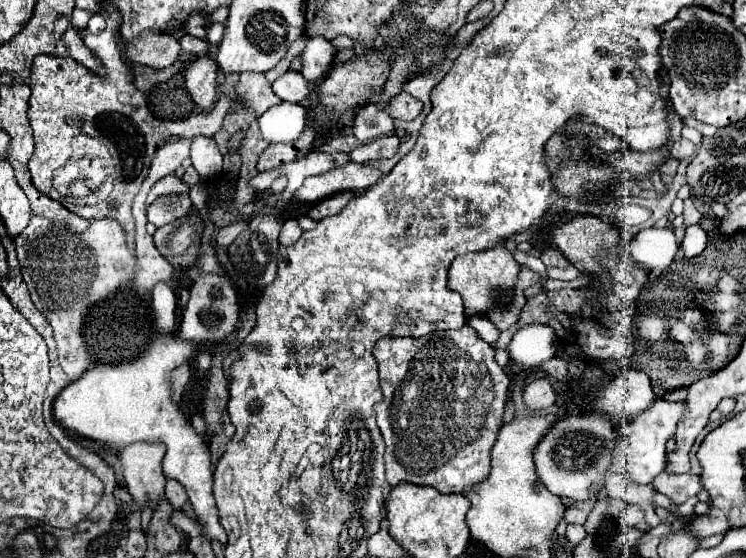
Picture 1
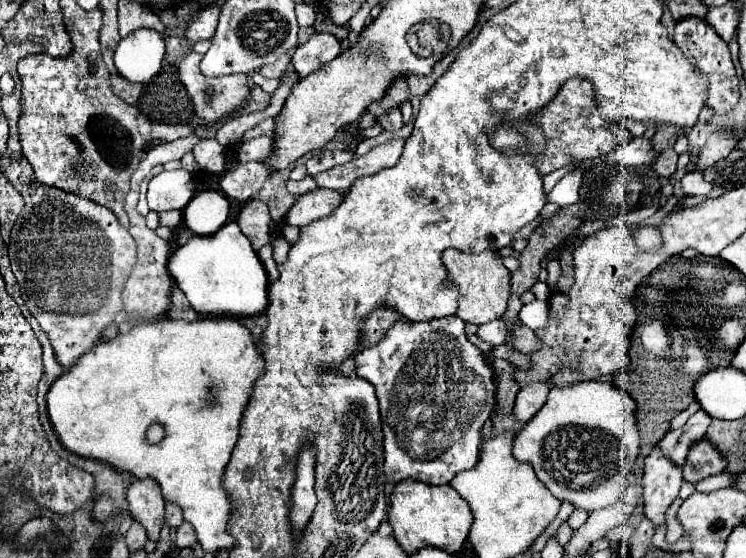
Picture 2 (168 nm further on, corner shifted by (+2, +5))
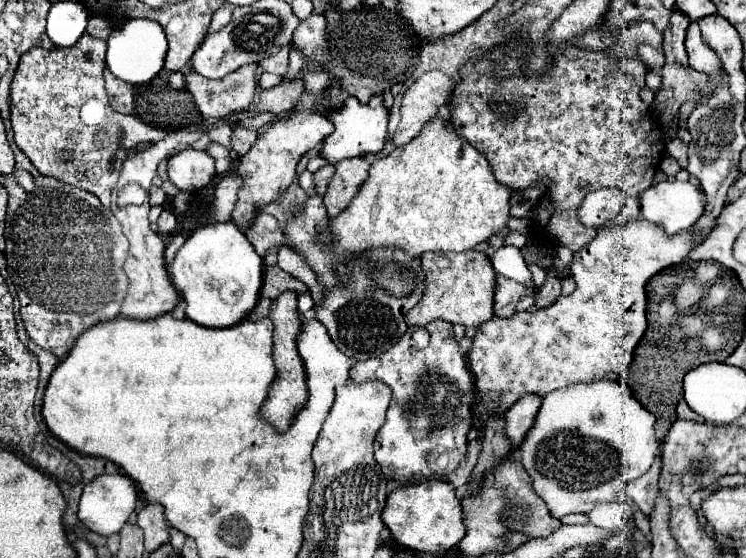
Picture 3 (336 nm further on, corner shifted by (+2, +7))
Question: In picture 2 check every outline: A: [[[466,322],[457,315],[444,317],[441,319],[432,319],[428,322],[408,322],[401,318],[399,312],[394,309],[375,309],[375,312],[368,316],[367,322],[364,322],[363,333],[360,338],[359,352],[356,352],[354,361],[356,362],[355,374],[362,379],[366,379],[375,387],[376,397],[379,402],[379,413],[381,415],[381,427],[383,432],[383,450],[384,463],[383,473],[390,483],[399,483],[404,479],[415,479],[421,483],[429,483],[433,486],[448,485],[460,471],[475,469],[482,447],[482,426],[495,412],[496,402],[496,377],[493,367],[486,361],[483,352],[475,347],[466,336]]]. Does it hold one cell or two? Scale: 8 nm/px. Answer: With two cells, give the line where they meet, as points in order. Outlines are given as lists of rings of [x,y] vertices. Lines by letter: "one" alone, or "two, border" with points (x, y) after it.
A: two, border (401, 319), (396, 320), (376, 342), (359, 351)

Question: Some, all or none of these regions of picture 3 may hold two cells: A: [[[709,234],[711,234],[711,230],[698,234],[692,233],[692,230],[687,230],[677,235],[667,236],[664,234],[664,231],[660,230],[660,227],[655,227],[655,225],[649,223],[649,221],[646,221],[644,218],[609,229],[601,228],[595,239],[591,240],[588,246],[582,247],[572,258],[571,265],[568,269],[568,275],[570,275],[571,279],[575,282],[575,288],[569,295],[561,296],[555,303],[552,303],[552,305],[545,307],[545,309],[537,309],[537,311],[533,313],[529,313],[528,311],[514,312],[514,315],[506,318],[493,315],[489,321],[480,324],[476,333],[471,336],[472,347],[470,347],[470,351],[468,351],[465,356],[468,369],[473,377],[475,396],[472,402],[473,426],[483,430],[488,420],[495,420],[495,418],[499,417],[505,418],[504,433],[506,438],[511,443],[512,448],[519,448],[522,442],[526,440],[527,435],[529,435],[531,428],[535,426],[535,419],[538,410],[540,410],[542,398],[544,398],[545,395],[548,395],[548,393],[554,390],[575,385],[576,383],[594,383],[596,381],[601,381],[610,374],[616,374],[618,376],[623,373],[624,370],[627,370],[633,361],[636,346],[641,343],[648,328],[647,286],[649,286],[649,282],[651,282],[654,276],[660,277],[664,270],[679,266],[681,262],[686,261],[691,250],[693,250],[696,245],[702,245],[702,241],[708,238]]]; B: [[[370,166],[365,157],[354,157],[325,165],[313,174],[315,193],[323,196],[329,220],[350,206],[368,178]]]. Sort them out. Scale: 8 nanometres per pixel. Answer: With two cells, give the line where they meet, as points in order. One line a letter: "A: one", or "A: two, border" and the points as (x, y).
A: two, border (541, 398), (537, 394), (524, 394), (504, 414), (505, 417)
B: two, border (335, 164), (335, 170), (323, 196)

